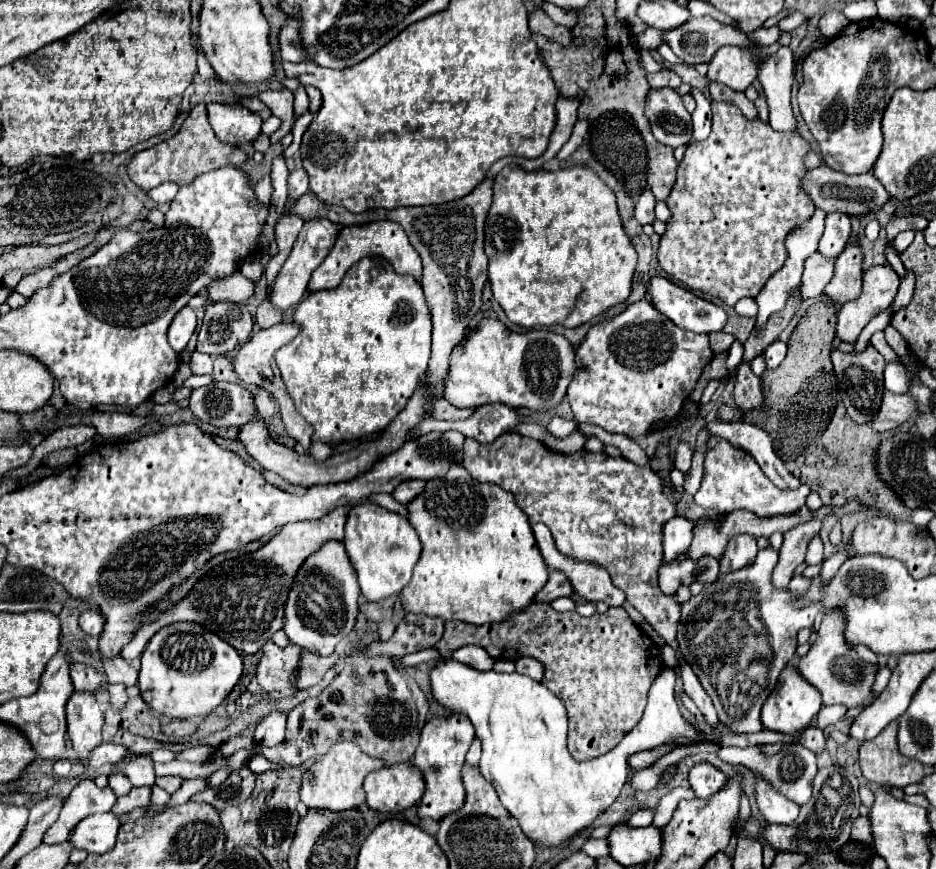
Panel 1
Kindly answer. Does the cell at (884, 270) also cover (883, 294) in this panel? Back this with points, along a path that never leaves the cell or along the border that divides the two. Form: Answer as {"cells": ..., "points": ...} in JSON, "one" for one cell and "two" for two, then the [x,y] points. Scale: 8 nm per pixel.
{"cells":"one","points":[[875,291],[882,299]]}

